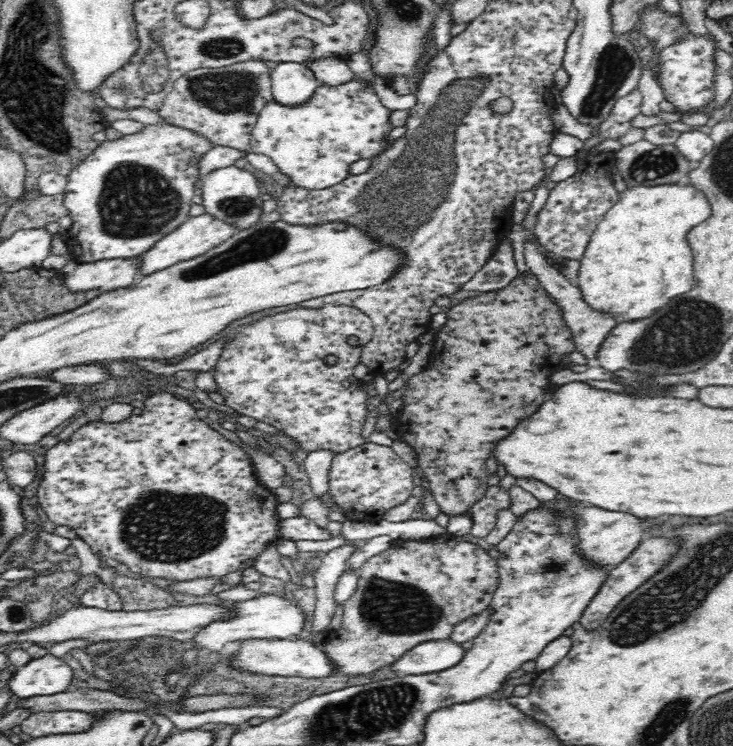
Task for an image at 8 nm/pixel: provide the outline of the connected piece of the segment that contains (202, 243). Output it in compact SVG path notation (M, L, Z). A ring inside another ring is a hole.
M208 213L188 218L176 230L161 238L148 252L140 256L139 276L150 276L150 274L174 266L178 262L198 258L202 254L206 254L208 250L212 250L226 239L234 236L235 232L236 230L231 224L224 224Z

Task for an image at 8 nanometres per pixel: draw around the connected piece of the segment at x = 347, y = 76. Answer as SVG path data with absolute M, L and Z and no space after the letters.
M338 53L310 57L306 59L304 66L314 73L315 80L320 85L338 87L354 80L352 70Z

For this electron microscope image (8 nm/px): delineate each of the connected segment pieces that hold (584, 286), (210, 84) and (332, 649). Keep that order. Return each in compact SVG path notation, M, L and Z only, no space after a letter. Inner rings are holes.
M678 183L629 187L614 205L587 242L575 283L590 309L617 322L638 322L694 288L686 233L710 216L711 209L699 190Z
M246 59L246 62L236 62L222 69L190 70L174 82L172 92L166 95L158 112L166 124L199 134L211 142L212 146L229 146L236 150L250 152L254 124L262 109L266 108L272 100L270 68L262 59Z
M448 533L418 541L406 541L407 542L404 546L388 548L385 552L364 561L360 568L358 568L357 585L355 586L351 597L347 598L346 602L343 602L341 630L330 631L320 640L320 649L327 656L327 660L331 662L334 675L343 674L343 676L362 676L362 674L372 674L375 670L380 670L380 668L384 668L384 666L390 666L390 664L398 662L407 650L414 648L414 646L421 642L429 641L430 639L450 639L454 627L461 620L479 613L486 607L490 607L492 598L494 598L494 592L496 592L496 588L500 586L500 571L498 571L500 570L500 567L498 567L497 559L492 558L487 550L480 548L480 546L476 546L476 544L463 542L460 538L454 538L454 536L449 535Z

